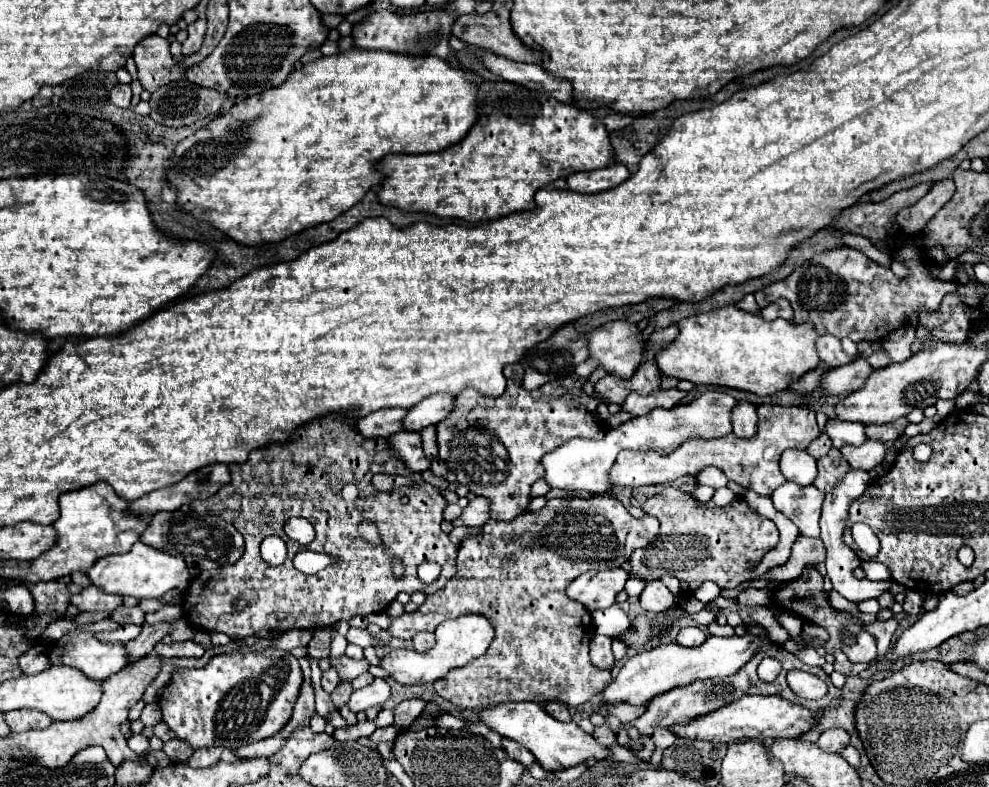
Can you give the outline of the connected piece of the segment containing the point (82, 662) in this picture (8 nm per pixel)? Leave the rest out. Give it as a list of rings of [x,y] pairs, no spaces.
[[[71,632],[53,646],[51,664],[77,666],[89,678],[105,680],[129,662],[125,644],[99,642],[91,632]]]

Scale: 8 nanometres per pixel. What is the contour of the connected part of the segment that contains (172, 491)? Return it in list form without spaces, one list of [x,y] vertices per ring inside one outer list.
[[[211,464],[205,466],[193,474],[189,474],[187,478],[183,478],[181,482],[149,492],[139,500],[133,500],[129,504],[129,510],[133,514],[155,514],[161,510],[179,510],[183,504],[191,504],[193,500],[205,500],[209,496],[213,496],[221,486],[231,482],[231,472],[229,466],[225,464]]]

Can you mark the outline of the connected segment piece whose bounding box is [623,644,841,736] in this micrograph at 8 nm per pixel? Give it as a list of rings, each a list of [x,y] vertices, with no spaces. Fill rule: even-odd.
[[[775,644],[775,646],[767,648],[767,650],[763,650],[761,654],[757,654],[757,658],[753,658],[751,662],[747,662],[747,664],[745,664],[737,674],[733,674],[733,676],[727,676],[727,678],[713,678],[713,680],[697,680],[697,682],[691,682],[691,684],[687,684],[687,686],[667,690],[667,694],[659,694],[659,696],[651,698],[651,700],[645,704],[645,714],[639,716],[637,720],[629,722],[629,724],[623,724],[623,726],[625,726],[625,728],[631,728],[631,724],[633,724],[633,726],[639,730],[641,736],[651,736],[655,726],[661,726],[661,728],[671,730],[675,724],[693,722],[695,718],[705,716],[705,714],[711,714],[713,710],[719,710],[719,708],[731,704],[731,702],[739,700],[739,698],[745,696],[745,694],[765,694],[765,696],[777,694],[777,696],[785,696],[789,702],[797,702],[797,704],[801,704],[801,706],[805,706],[805,708],[809,708],[809,710],[821,710],[821,708],[827,708],[827,706],[831,704],[831,700],[839,698],[839,696],[841,696],[841,690],[833,686],[831,678],[823,672],[823,668],[811,668],[811,666],[803,664],[799,658],[795,658],[791,652],[785,652],[785,650],[781,650],[781,648]],[[765,656],[773,656],[775,660],[783,662],[783,672],[781,672],[781,676],[777,676],[775,682],[771,682],[771,684],[761,682],[759,676],[757,676],[757,666],[759,666],[759,662],[761,662]],[[791,668],[799,668],[799,670],[813,672],[815,676],[819,676],[821,680],[825,680],[827,686],[829,686],[829,694],[827,694],[825,698],[821,698],[821,700],[805,700],[805,698],[797,696],[795,692],[791,692],[791,688],[787,686],[787,680],[785,680],[785,674],[787,674]]]

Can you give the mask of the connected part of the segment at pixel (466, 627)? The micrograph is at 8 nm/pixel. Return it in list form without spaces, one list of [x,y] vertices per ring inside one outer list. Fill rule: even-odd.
[[[469,614],[469,616],[459,616],[455,620],[445,620],[437,626],[435,630],[437,642],[431,650],[417,654],[415,650],[393,650],[389,656],[383,656],[381,668],[385,668],[397,682],[401,684],[431,684],[437,678],[445,676],[451,668],[465,666],[467,662],[479,658],[481,654],[487,652],[489,644],[495,638],[495,628],[491,620],[483,614]]]

